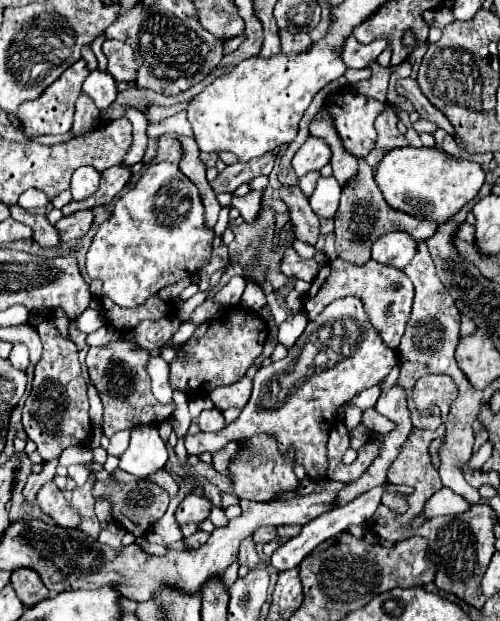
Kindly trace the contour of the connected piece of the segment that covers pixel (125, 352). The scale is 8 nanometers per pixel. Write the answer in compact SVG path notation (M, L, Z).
M122 340L102 348L92 348L86 356L88 372L92 376L90 380L96 384L104 404L104 434L108 438L120 430L136 428L140 424L160 424L162 420L172 416L176 408L174 404L164 406L154 398L150 390L150 378L146 374L148 356L150 356L148 350Z

